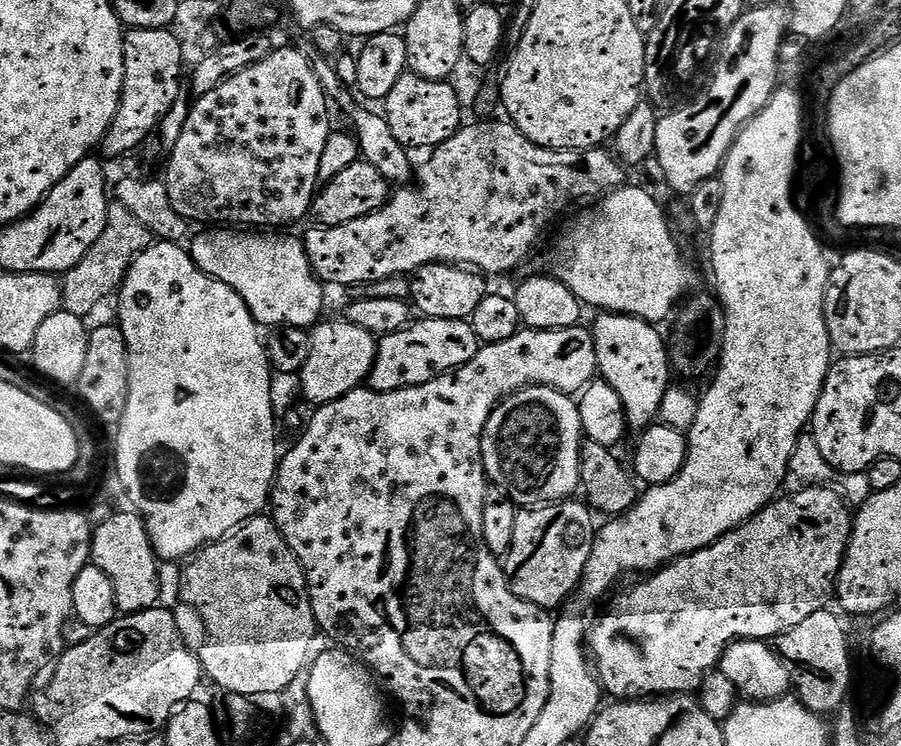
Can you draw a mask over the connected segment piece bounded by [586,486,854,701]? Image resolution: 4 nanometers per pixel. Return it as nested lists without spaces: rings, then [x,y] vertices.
[[[804,486],[801,492],[796,492],[793,496],[781,495],[767,504],[756,516],[735,528],[733,532],[728,532],[720,540],[716,540],[708,548],[703,548],[697,552],[691,552],[689,556],[681,556],[679,560],[673,560],[670,564],[665,564],[663,568],[645,575],[641,584],[633,586],[629,592],[624,592],[608,608],[605,616],[600,616],[591,625],[586,637],[587,647],[590,649],[591,659],[594,661],[594,671],[600,681],[601,689],[608,692],[617,701],[638,700],[641,698],[655,698],[657,696],[670,696],[673,694],[692,694],[699,689],[704,677],[719,665],[722,654],[728,645],[735,640],[763,640],[771,641],[777,636],[781,636],[786,630],[798,626],[798,622],[803,622],[805,618],[810,618],[810,614],[821,611],[824,604],[834,592],[834,581],[840,572],[840,563],[844,560],[844,552],[848,548],[848,539],[852,536],[853,513],[846,503],[843,495],[832,486]]]

